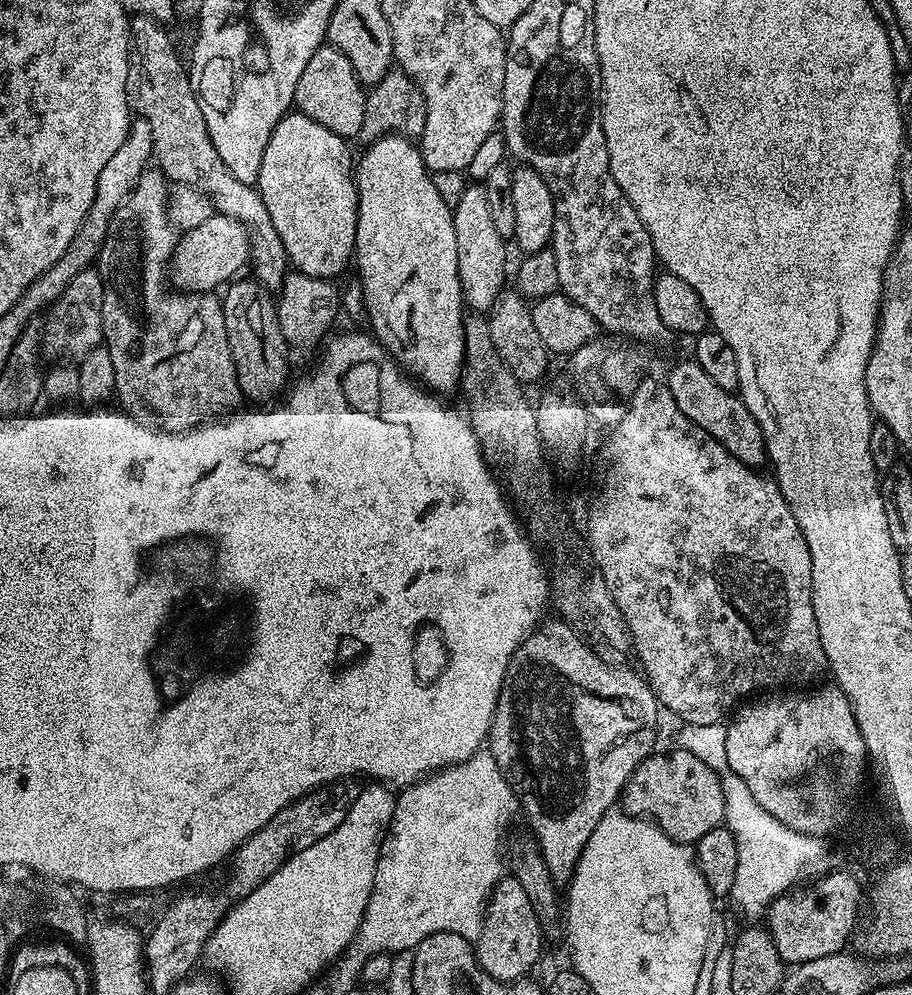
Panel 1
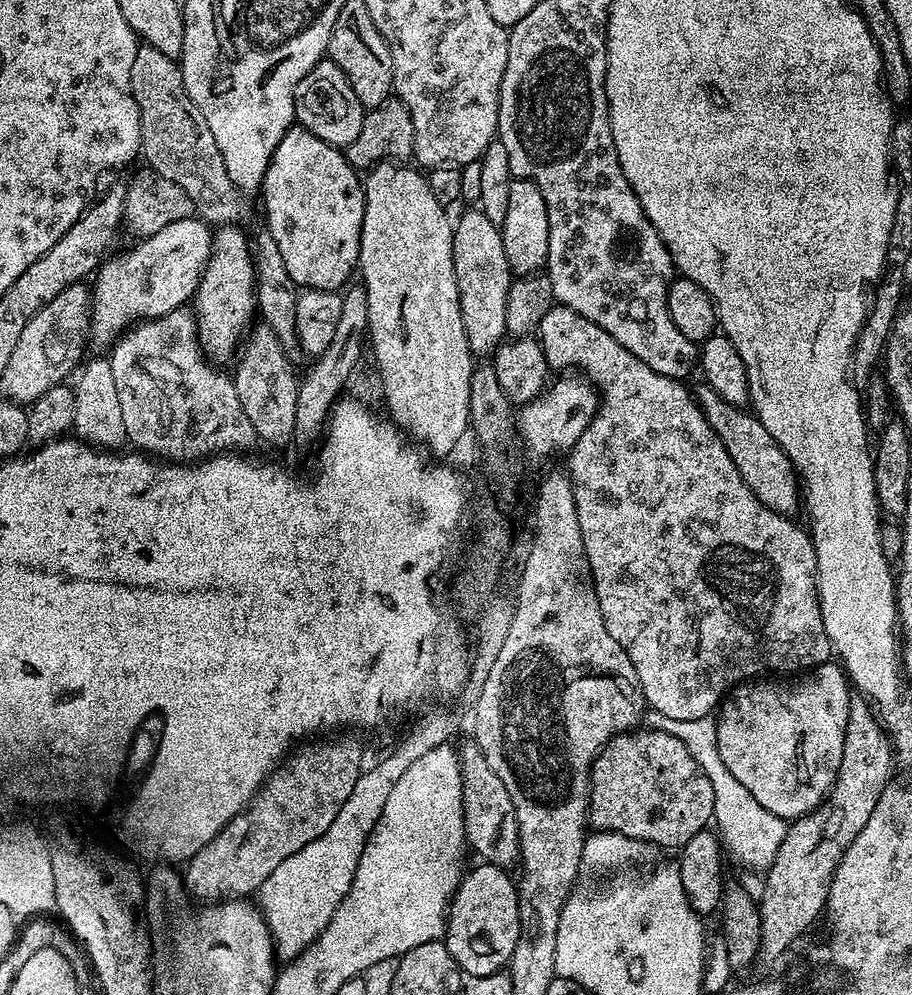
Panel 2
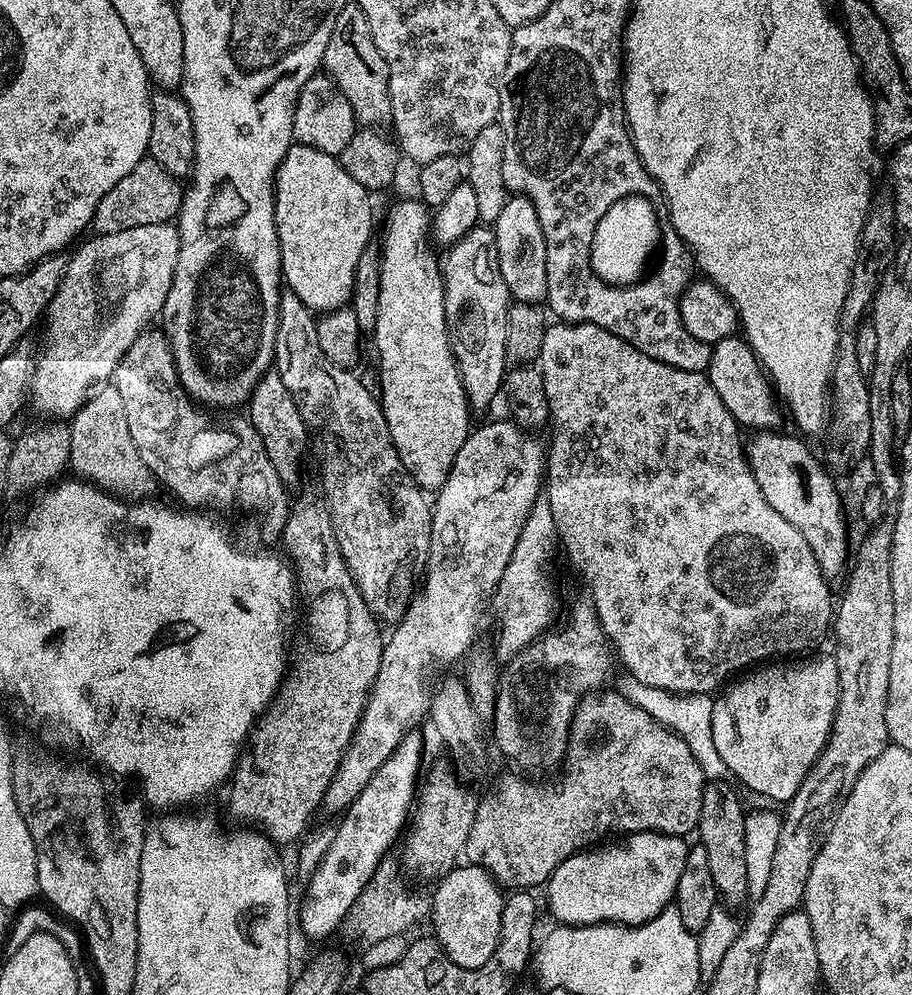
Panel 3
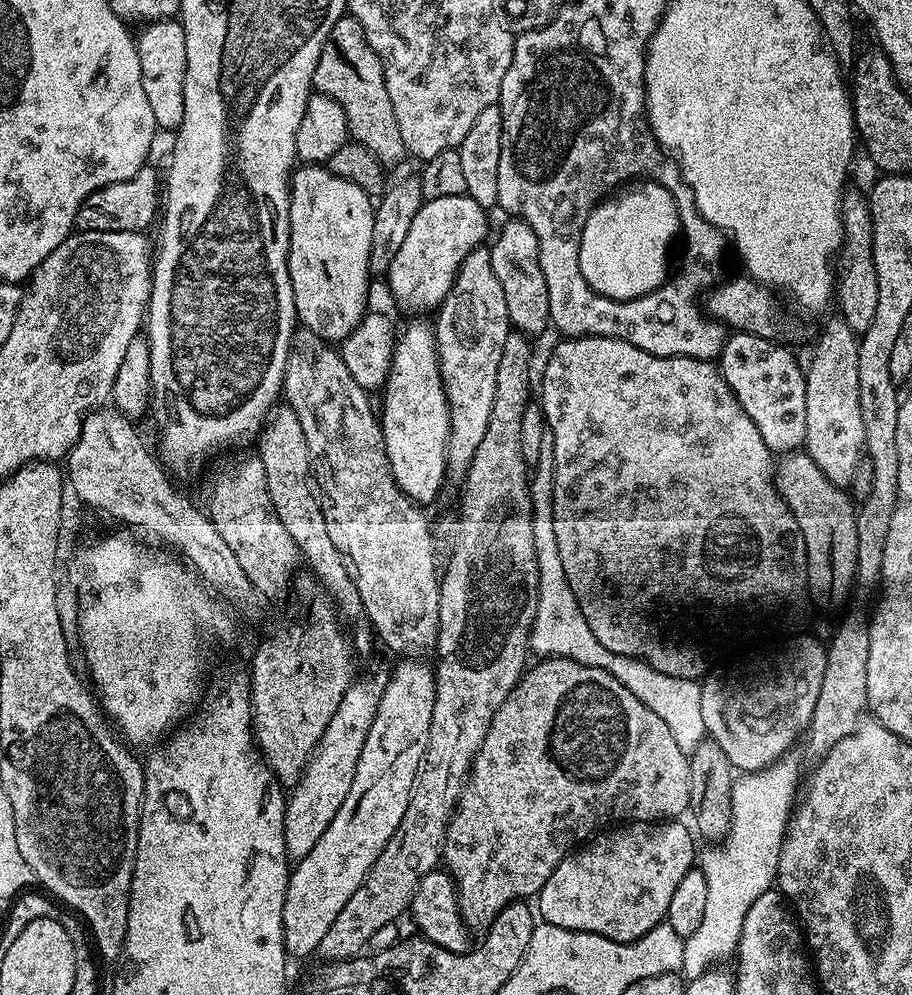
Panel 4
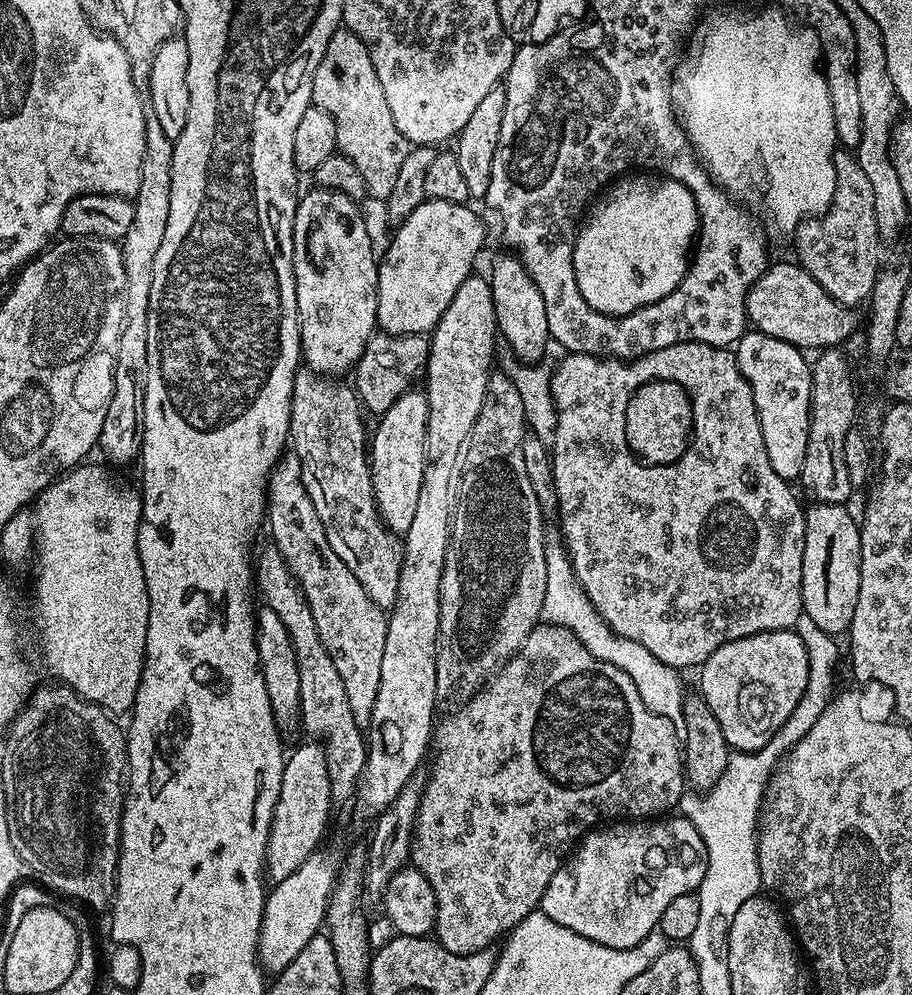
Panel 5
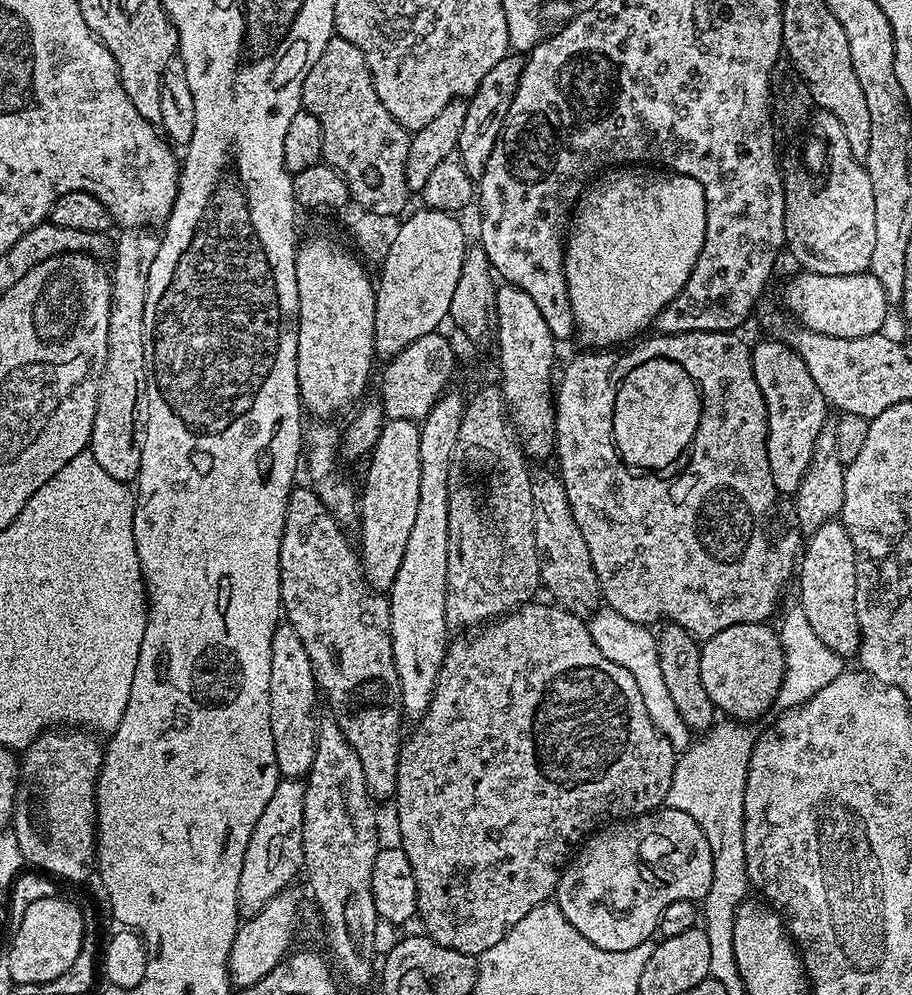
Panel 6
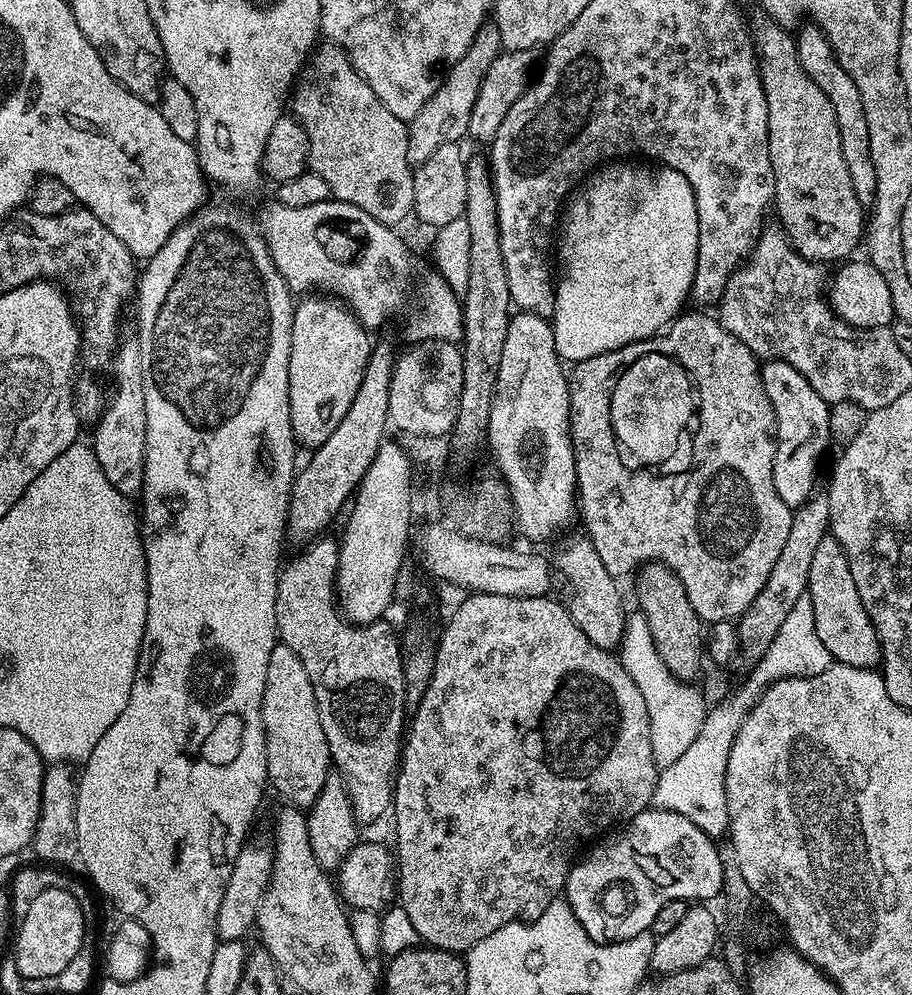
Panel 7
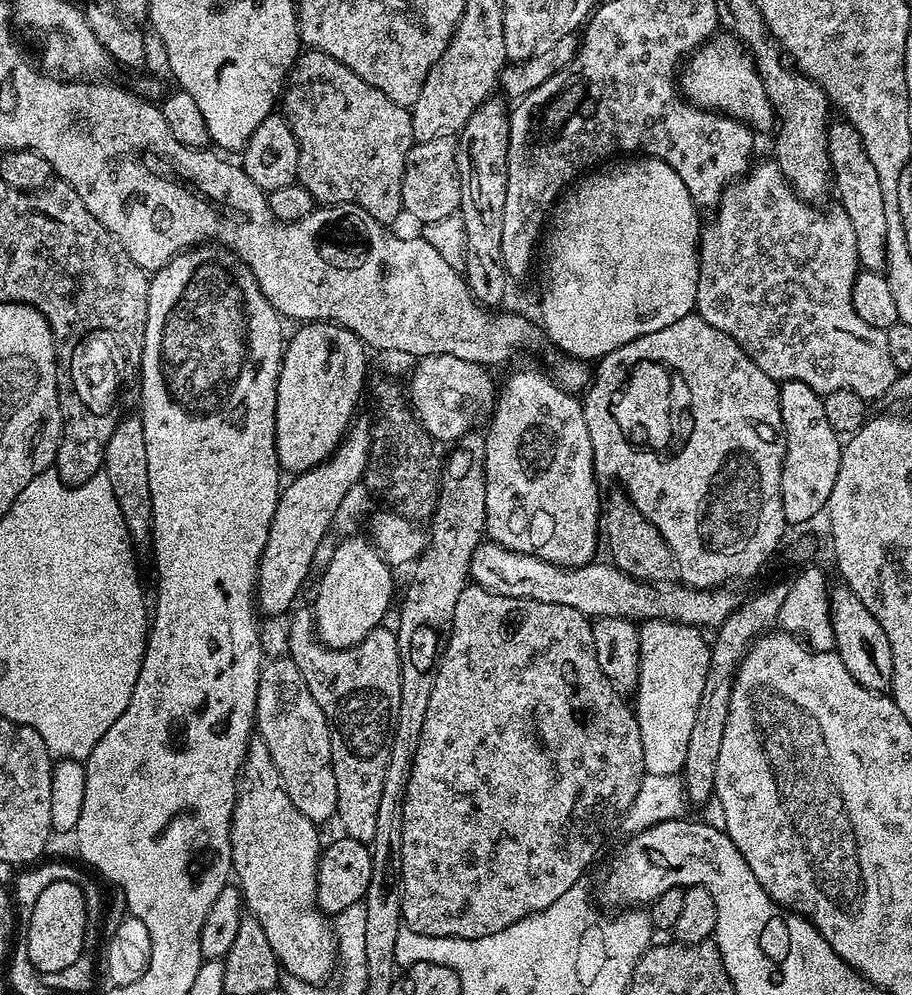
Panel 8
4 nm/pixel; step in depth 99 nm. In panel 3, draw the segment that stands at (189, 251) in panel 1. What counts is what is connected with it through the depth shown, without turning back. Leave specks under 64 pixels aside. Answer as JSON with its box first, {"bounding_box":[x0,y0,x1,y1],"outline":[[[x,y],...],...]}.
{"bounding_box":[30,222,180,418],"outline":[[[169,222],[166,224],[151,224],[150,226],[134,226],[134,230],[118,230],[118,234],[106,234],[105,236],[96,234],[93,235],[93,240],[88,240],[84,245],[81,246],[80,249],[77,250],[76,253],[73,254],[72,260],[70,259],[65,263],[64,266],[64,277],[62,278],[62,282],[58,286],[58,290],[54,294],[52,301],[48,303],[48,307],[46,309],[46,319],[43,321],[44,324],[44,357],[37,359],[34,364],[34,371],[30,377],[30,404],[33,404],[34,407],[37,408],[38,411],[41,412],[41,417],[44,418],[71,418],[72,415],[79,410],[85,402],[88,401],[88,397],[92,395],[94,389],[97,386],[103,385],[105,382],[111,381],[113,379],[114,373],[116,371],[116,367],[118,366],[118,362],[120,359],[124,357],[126,354],[126,350],[130,350],[130,346],[134,341],[139,338],[140,333],[145,331],[149,327],[148,324],[152,320],[152,316],[159,317],[161,313],[164,311],[164,303],[166,302],[166,294],[170,294],[170,282],[174,278],[174,270],[176,269],[176,263],[178,262],[178,250],[180,249],[180,231],[176,229],[175,223]]]}

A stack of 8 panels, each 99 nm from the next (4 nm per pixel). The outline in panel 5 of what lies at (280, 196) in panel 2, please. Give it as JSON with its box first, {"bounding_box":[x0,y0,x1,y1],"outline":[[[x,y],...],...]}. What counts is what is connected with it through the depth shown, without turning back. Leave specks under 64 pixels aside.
{"bounding_box":[292,187,378,378],"outline":[[[313,187],[311,191],[297,199],[292,231],[292,269],[296,275],[302,360],[314,372],[344,378],[355,369],[366,342],[378,328],[378,252],[372,249],[372,236],[357,201],[329,188]]]}

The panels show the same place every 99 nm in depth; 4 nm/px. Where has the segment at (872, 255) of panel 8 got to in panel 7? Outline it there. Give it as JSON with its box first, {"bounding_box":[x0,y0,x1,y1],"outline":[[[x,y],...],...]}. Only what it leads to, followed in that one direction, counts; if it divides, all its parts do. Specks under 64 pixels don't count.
{"bounding_box":[795,22,877,205],"outline":[[[814,22],[805,23],[799,31],[795,33],[798,62],[802,62],[802,70],[810,74],[814,86],[818,86],[818,90],[822,90],[826,98],[830,98],[830,106],[834,106],[834,118],[838,122],[842,158],[846,158],[846,170],[850,170],[850,182],[854,186],[854,194],[862,205],[871,205],[872,198],[876,195],[877,182],[874,175],[874,162],[870,158],[870,126],[866,126],[866,110],[862,110],[862,94],[858,94],[858,86],[854,86],[854,78],[850,78],[850,74],[842,70],[824,31]]]}

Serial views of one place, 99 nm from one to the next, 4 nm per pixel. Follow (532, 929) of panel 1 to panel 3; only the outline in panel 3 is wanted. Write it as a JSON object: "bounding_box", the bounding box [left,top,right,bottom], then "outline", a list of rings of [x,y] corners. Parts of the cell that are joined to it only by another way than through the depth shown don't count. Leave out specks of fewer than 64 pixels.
{"bounding_box":[432,862,505,966],"outline":[[[471,862],[451,868],[435,884],[436,889],[432,892],[432,928],[436,931],[436,943],[458,966],[486,966],[500,941],[505,893],[485,868]]]}

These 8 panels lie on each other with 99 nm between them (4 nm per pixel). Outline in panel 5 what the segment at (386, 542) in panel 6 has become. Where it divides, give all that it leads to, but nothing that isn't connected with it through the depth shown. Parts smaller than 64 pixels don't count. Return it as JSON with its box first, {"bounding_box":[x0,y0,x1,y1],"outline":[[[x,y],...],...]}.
{"bounding_box":[370,390,428,534],"outline":[[[409,390],[400,395],[398,402],[394,402],[394,406],[390,406],[390,410],[386,410],[379,417],[380,425],[376,428],[376,433],[370,436],[370,463],[372,466],[372,485],[374,486],[374,494],[376,495],[376,508],[380,511],[380,519],[383,520],[385,526],[392,532],[403,534],[410,530],[410,522],[414,522],[414,509],[418,506],[418,490],[422,490],[422,472],[424,463],[426,462],[426,424],[428,422],[428,398],[423,391]]]}

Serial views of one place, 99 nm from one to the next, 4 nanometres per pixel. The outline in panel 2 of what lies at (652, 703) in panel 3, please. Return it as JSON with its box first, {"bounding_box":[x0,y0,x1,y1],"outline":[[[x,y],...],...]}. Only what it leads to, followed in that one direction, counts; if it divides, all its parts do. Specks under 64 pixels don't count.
{"bounding_box":[658,716,789,870],"outline":[[[662,716],[659,717],[658,727],[666,734],[674,734],[674,738],[681,740],[686,746],[686,750],[690,750],[694,762],[698,762],[700,772],[706,774],[706,778],[710,778],[710,787],[714,789],[712,819],[715,827],[726,841],[730,852],[730,847],[732,847],[737,862],[744,868],[767,870],[774,862],[774,858],[778,854],[778,848],[782,846],[782,842],[786,838],[789,825],[781,816],[770,814],[770,810],[766,810],[766,806],[762,806],[762,802],[758,802],[758,798],[754,798],[754,794],[750,794],[750,790],[746,790],[746,786],[742,786],[742,782],[738,782],[738,778],[734,778],[734,774],[730,774],[730,770],[726,770],[726,762],[722,762],[722,754],[718,754],[718,730],[716,729],[715,719],[712,716],[703,716],[702,718],[690,718],[689,720],[675,720]]]}

